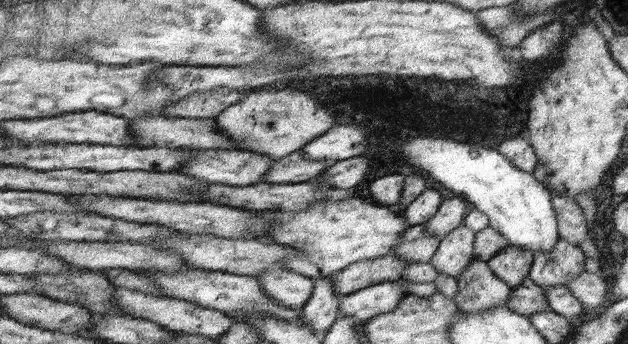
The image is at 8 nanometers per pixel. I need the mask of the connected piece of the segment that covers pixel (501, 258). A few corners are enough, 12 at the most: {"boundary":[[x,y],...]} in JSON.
{"boundary":[[508,245],[487,262],[513,289],[529,276],[534,255]]}

